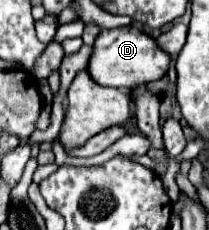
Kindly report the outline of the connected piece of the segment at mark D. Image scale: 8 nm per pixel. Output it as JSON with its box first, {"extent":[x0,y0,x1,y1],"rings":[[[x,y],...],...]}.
{"extent":[87,27,171,89],"rings":[[[119,27],[119,29],[103,29],[93,43],[93,53],[87,65],[89,75],[95,83],[103,87],[117,87],[117,89],[135,89],[139,85],[151,83],[161,79],[171,63],[171,55],[163,53],[155,41],[141,33],[135,27]]]}

